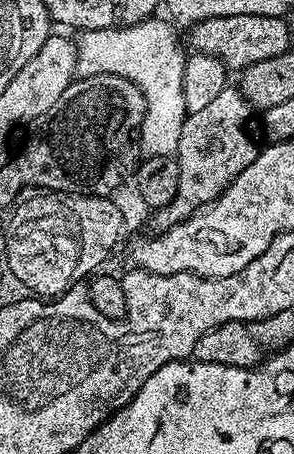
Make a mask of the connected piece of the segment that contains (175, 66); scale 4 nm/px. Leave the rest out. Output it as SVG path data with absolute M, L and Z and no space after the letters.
M147 19L135 25L119 25L116 29L84 29L77 34L78 77L107 73L128 79L144 95L146 110L140 130L146 157L169 157L177 150L182 122L186 120L186 104L182 84L187 54L174 34L169 20Z

